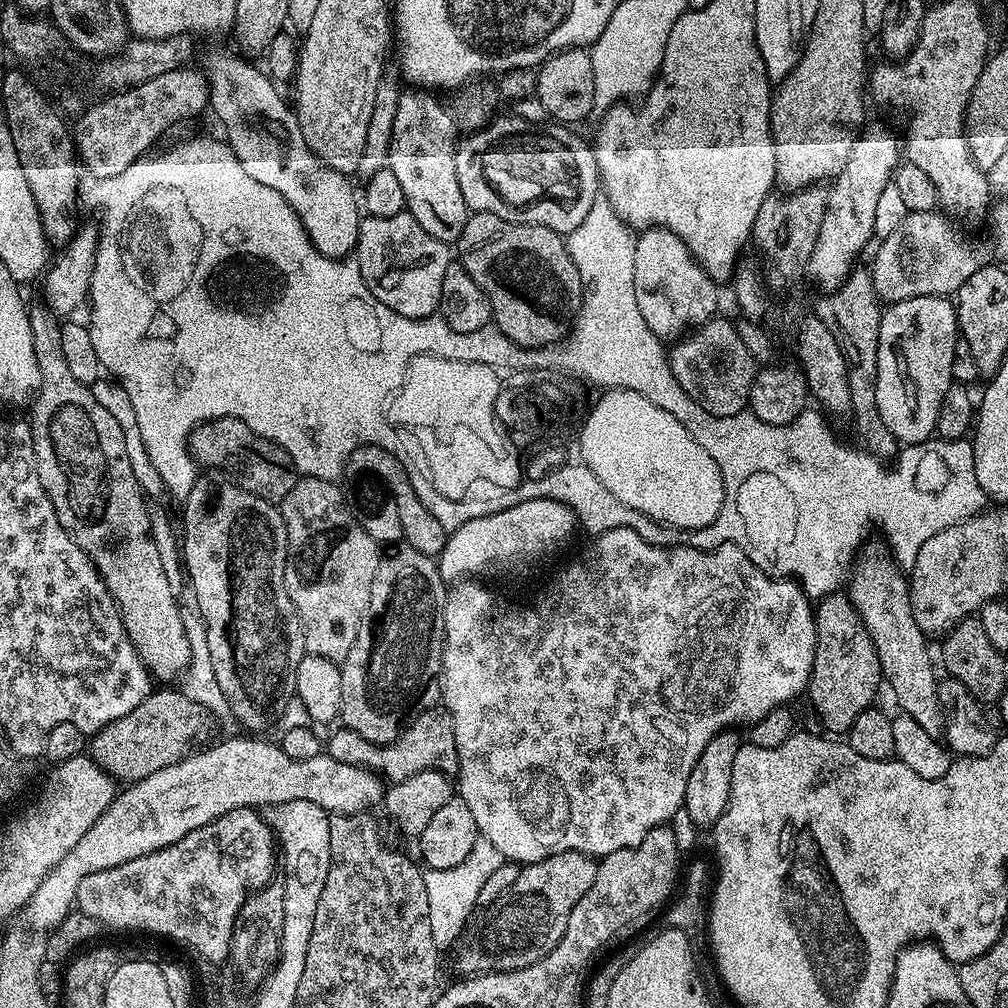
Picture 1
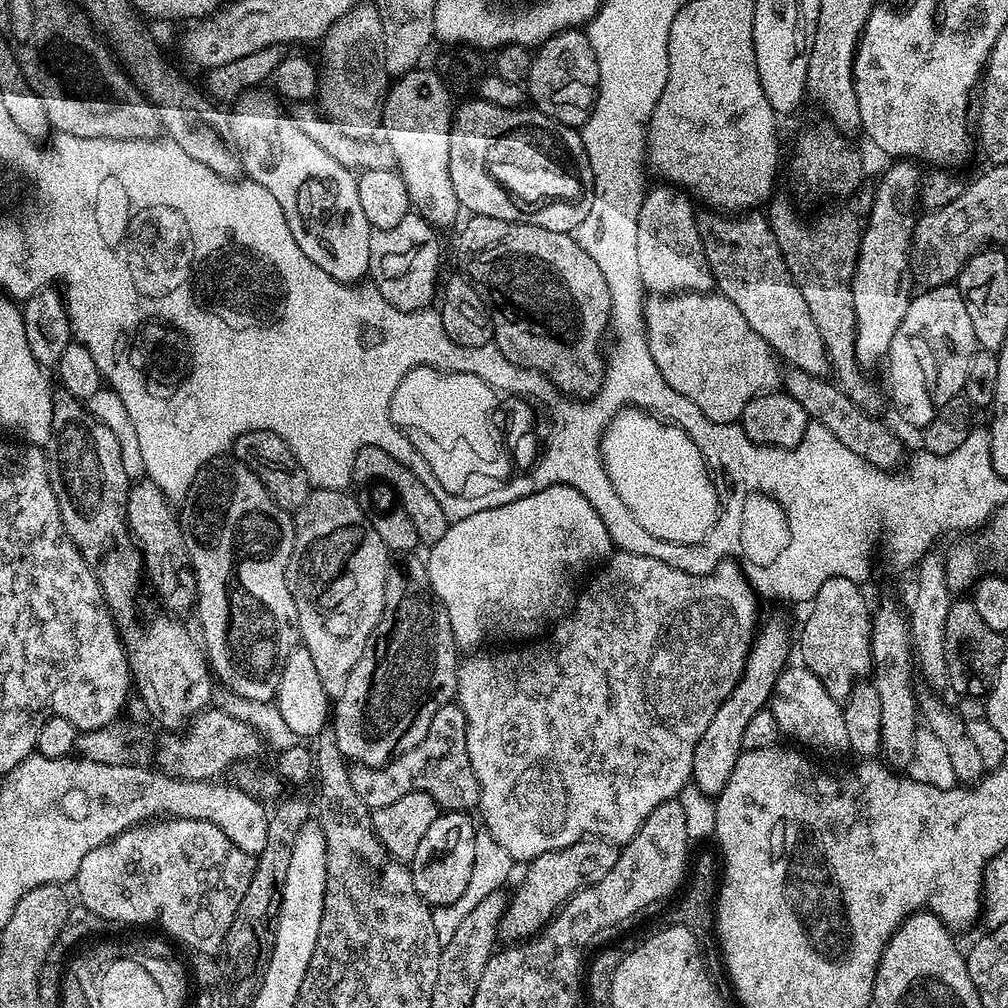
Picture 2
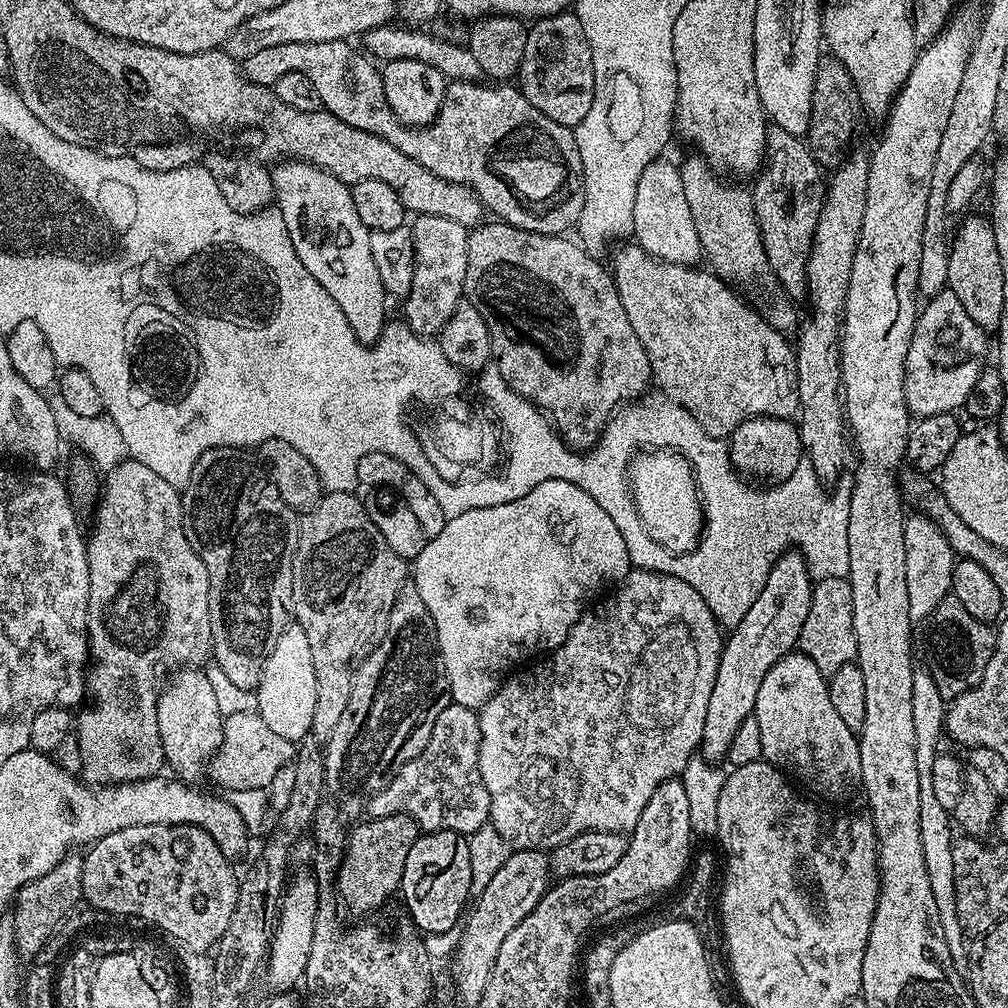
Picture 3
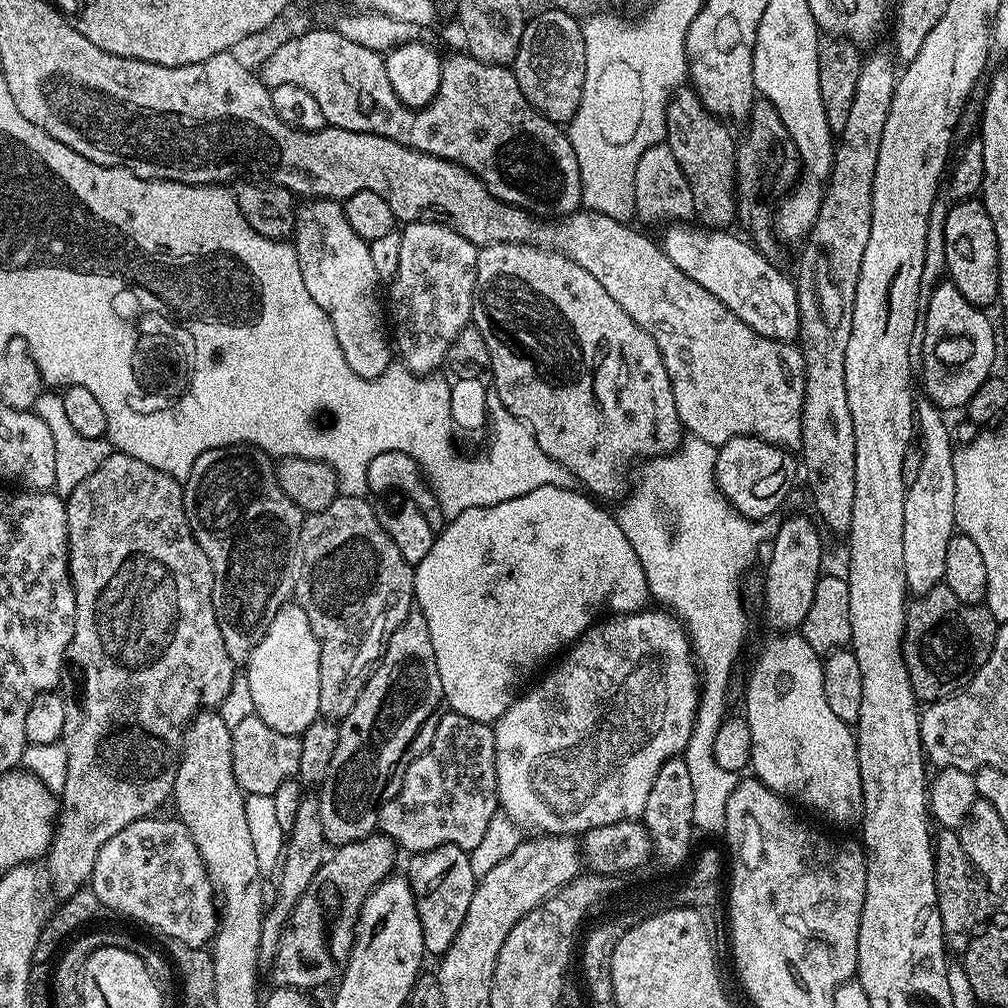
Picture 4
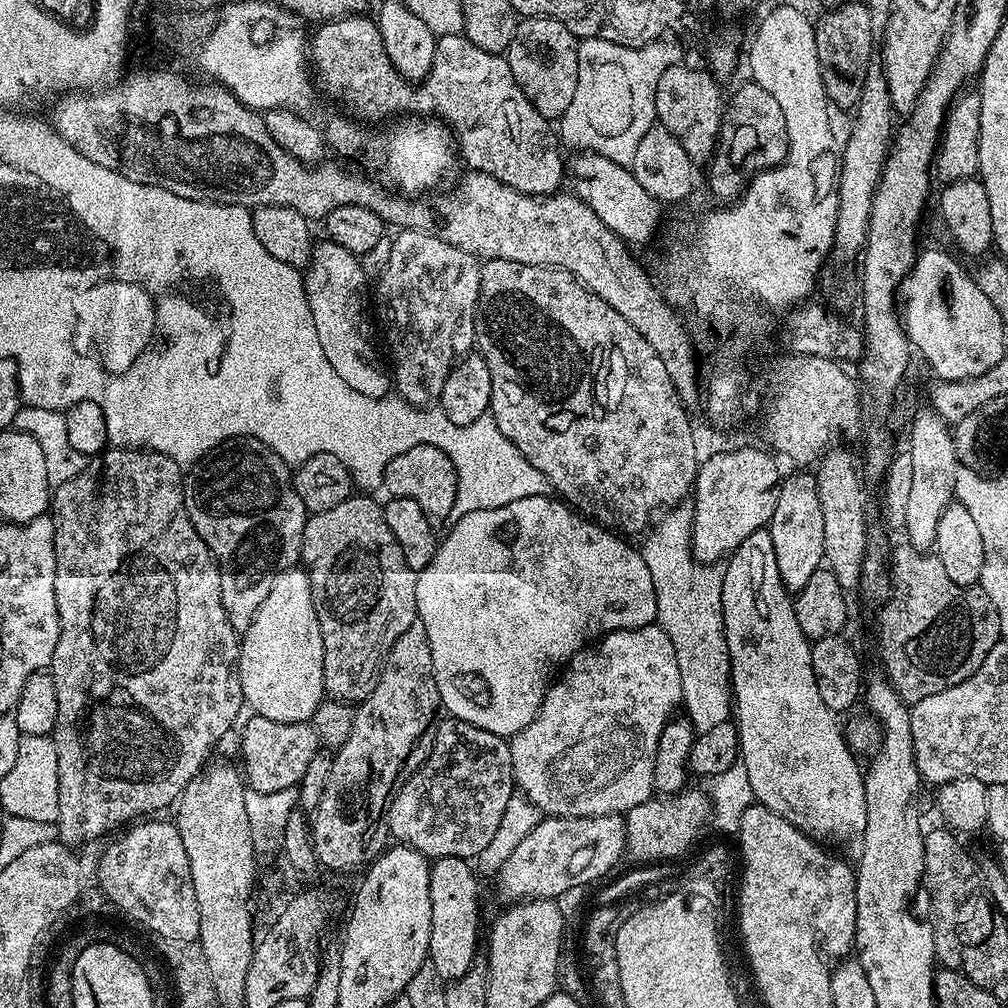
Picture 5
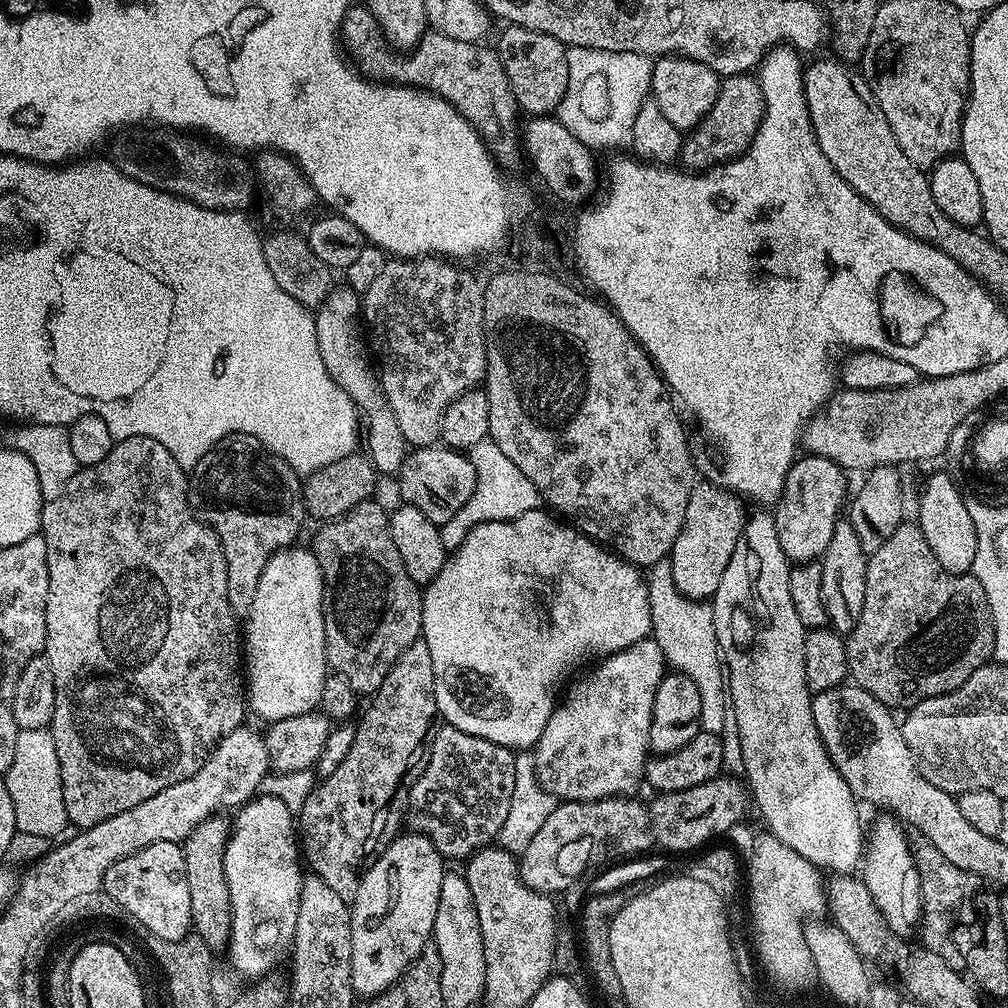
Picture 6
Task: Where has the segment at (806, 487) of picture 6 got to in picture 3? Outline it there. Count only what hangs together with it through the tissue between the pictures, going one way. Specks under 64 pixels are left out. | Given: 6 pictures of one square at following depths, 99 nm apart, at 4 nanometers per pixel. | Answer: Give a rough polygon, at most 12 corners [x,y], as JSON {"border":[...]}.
{"border":[[783,552],[727,633],[698,749],[719,765],[770,666],[799,645],[813,583]]}

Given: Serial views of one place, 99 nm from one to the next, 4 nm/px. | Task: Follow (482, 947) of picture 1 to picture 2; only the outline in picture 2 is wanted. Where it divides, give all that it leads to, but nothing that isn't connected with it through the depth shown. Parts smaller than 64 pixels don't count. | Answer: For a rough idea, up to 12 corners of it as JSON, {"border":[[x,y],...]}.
{"border":[[585,838],[534,858],[498,936],[532,939],[561,906],[618,862]]}

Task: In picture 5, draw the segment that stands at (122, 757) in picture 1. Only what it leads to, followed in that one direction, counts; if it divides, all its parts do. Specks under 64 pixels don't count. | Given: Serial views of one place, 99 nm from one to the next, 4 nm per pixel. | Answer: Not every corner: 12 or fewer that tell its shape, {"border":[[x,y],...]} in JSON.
{"border":[[243,721],[247,787],[296,788],[322,748],[311,723]]}

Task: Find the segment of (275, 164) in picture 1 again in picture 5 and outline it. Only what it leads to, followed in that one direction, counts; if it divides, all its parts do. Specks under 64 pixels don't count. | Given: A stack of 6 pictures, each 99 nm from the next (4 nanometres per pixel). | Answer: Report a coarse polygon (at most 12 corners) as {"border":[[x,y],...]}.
{"border":[[313,247],[304,293],[326,362],[383,400],[394,380],[372,337],[361,257]]}

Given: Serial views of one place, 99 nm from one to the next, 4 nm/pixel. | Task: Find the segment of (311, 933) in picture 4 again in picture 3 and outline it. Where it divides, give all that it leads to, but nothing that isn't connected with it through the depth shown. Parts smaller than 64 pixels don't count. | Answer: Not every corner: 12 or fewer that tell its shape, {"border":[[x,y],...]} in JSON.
{"border":[[408,816],[351,829],[339,899],[372,912],[395,893],[418,829]]}

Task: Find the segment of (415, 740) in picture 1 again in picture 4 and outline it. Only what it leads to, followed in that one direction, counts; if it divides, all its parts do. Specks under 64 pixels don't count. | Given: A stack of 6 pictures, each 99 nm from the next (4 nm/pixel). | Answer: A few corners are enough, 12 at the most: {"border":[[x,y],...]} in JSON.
{"border":[[445,711],[379,805],[408,854],[478,846],[500,802],[492,724]]}

